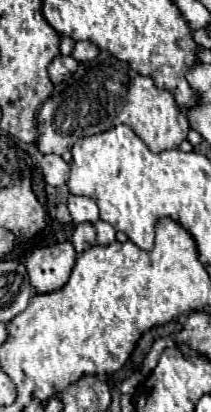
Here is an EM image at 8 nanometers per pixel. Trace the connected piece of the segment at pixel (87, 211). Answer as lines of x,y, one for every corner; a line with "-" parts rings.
68,195
68,211
74,219
74,223
96,223
98,221
98,205
90,197
80,197
80,195

